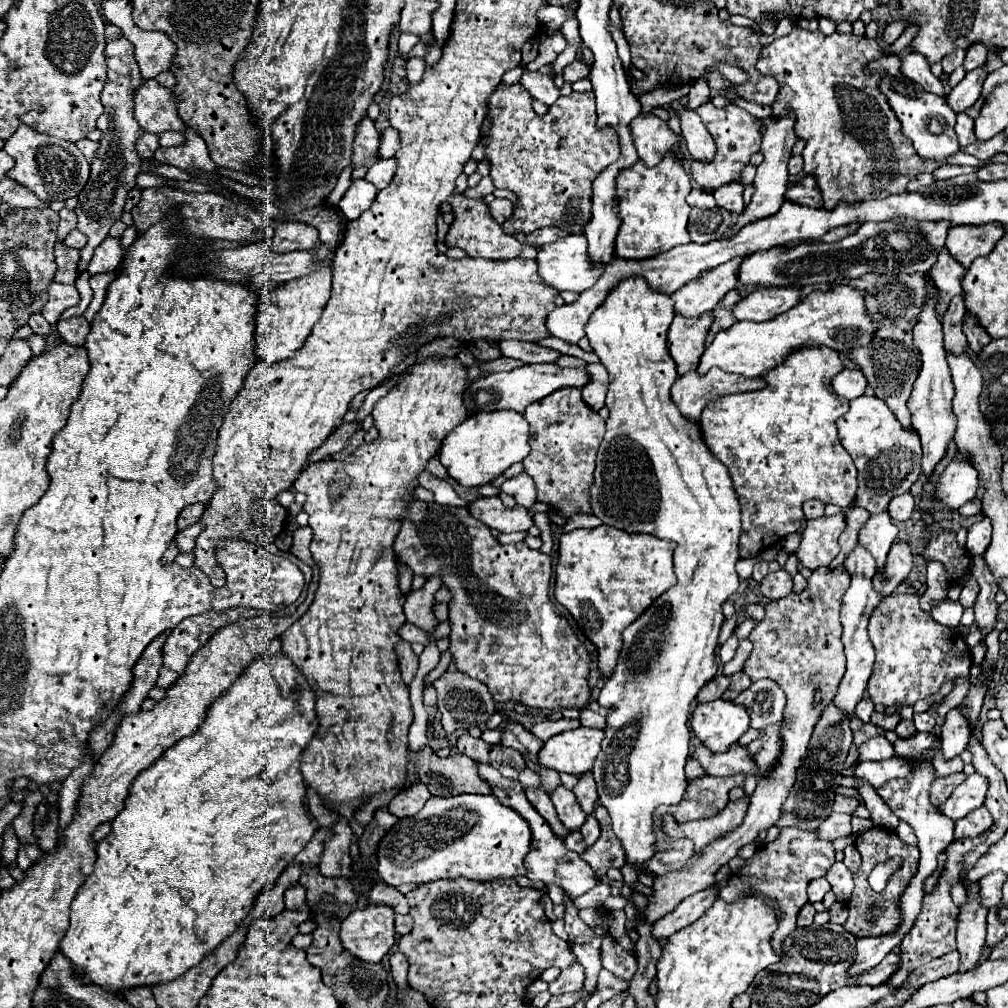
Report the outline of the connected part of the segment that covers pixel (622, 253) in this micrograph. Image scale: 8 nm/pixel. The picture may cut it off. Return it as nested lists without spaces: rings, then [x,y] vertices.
[[[668,152],[662,158],[662,164],[654,166],[654,168],[646,168],[642,164],[642,160],[638,160],[632,168],[620,172],[618,180],[618,208],[620,208],[620,230],[614,242],[614,258],[622,258],[622,260],[642,260],[642,258],[652,258],[656,254],[662,254],[678,244],[688,244],[690,242],[690,234],[688,234],[688,214],[690,214],[690,206],[686,204],[686,196],[690,194],[692,186],[690,186],[690,176],[688,172],[680,166],[680,162]]]

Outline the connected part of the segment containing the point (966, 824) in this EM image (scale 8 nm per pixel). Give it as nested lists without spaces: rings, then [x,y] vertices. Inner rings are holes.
[[[986,806],[976,808],[974,812],[966,814],[962,820],[958,820],[958,822],[956,822],[954,840],[980,836],[980,832],[986,832],[990,826],[992,826],[992,816],[990,816],[988,808],[986,808]]]

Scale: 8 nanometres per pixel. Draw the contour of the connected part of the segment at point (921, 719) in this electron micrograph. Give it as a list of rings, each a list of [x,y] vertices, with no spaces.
[[[920,712],[920,714],[914,714],[914,726],[920,732],[932,732],[934,726],[936,726],[936,720],[928,712]]]

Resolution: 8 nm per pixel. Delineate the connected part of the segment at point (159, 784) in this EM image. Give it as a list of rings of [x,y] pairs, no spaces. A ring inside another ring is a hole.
[[[258,656],[244,674],[210,706],[206,720],[202,726],[178,740],[172,748],[168,748],[152,768],[146,768],[138,774],[134,784],[130,784],[130,792],[124,804],[124,810],[112,820],[110,834],[98,844],[98,860],[94,864],[92,874],[78,888],[72,904],[70,904],[70,928],[66,930],[60,952],[70,960],[76,974],[80,974],[82,982],[96,984],[110,994],[122,994],[122,990],[138,988],[138,986],[156,986],[170,980],[176,980],[186,970],[194,968],[206,954],[210,954],[222,940],[226,940],[234,930],[238,930],[238,922],[242,922],[252,910],[254,900],[266,888],[272,888],[284,868],[296,858],[296,854],[310,842],[314,832],[318,830],[318,822],[314,822],[306,810],[306,788],[304,778],[300,774],[300,754],[312,736],[318,730],[318,718],[314,710],[314,692],[310,690],[304,674],[294,668],[294,664],[284,656]]]

